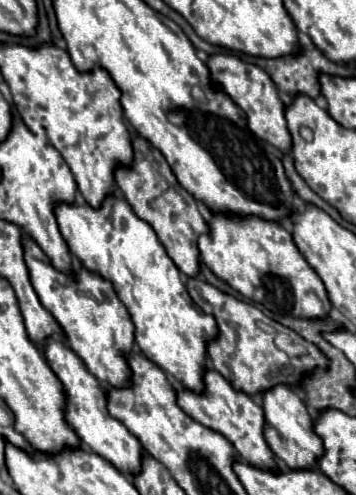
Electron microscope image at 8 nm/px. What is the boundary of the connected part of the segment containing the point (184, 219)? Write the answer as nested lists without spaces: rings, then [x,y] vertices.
[[[135,135],[135,139],[133,139],[133,149],[135,149],[133,165],[117,169],[117,173],[115,173],[117,185],[123,193],[123,197],[127,199],[127,203],[131,205],[133,213],[153,227],[155,235],[159,237],[167,255],[173,259],[173,263],[179,267],[179,271],[185,273],[187,277],[197,277],[199,265],[201,265],[197,239],[199,239],[199,235],[209,233],[209,225],[201,217],[195,199],[175,179],[171,167],[163,159],[161,151],[151,147],[151,143],[147,143],[139,135]]]

